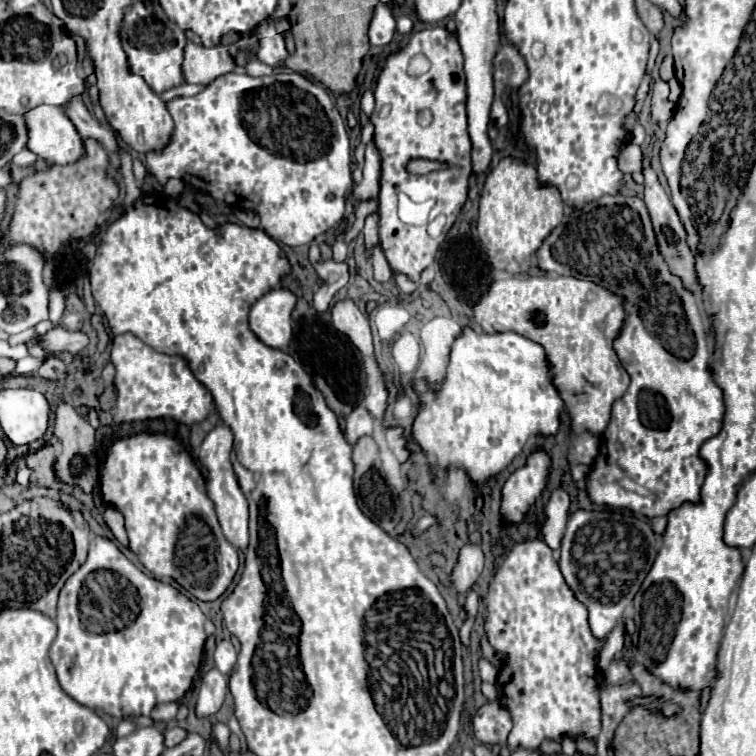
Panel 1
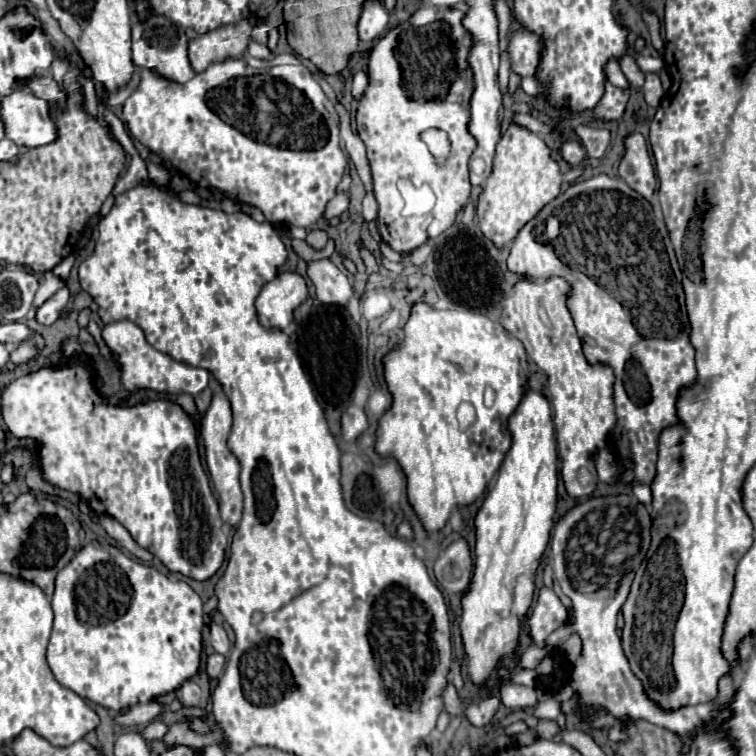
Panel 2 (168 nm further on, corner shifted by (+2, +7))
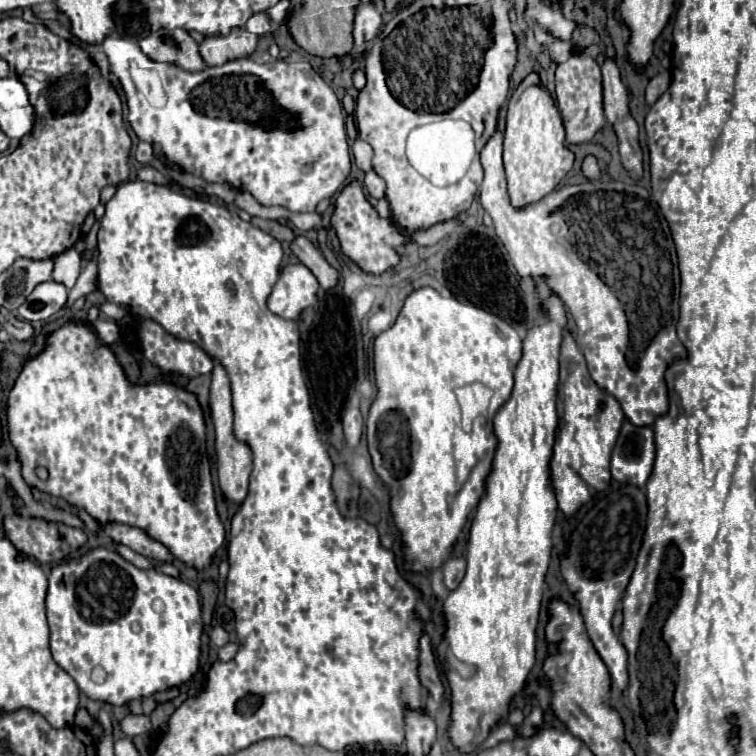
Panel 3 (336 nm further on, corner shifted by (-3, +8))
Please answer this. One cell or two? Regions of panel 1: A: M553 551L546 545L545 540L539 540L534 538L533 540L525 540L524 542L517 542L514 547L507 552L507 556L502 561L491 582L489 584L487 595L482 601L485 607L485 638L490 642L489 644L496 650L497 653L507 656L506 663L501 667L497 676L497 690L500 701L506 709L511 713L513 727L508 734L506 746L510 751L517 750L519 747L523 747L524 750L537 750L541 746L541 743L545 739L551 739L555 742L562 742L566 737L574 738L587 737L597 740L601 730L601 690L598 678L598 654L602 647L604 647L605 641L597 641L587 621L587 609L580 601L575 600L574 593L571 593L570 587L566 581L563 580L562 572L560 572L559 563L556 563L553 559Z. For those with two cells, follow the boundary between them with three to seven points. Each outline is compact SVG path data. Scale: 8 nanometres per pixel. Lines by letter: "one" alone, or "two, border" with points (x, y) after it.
A: one

